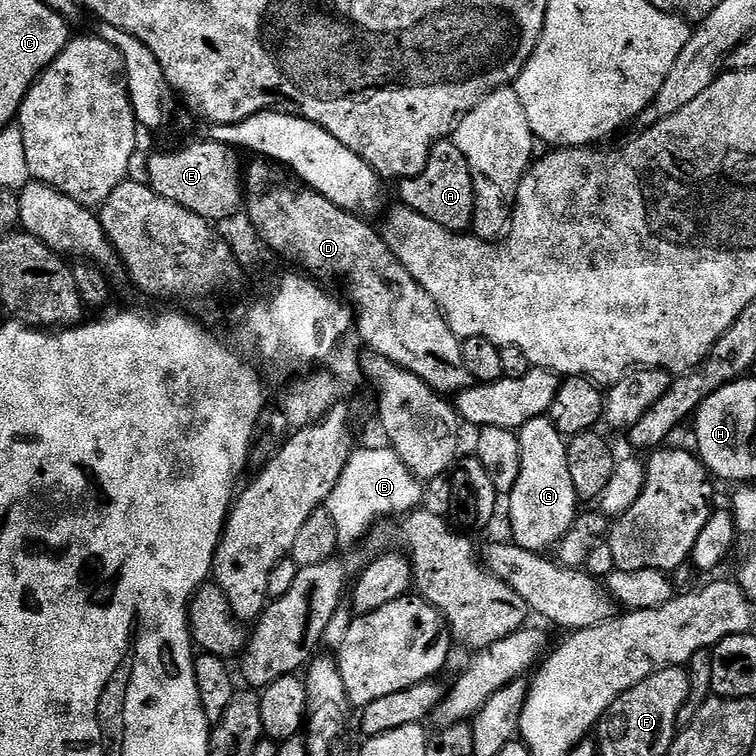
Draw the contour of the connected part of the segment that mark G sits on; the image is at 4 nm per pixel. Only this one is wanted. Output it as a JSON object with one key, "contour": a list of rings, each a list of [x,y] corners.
{"contour":[[[547,416],[526,422],[518,430],[518,435],[522,470],[518,470],[514,490],[506,496],[511,539],[526,550],[544,554],[555,549],[578,515],[576,491],[568,465],[568,440]]]}

